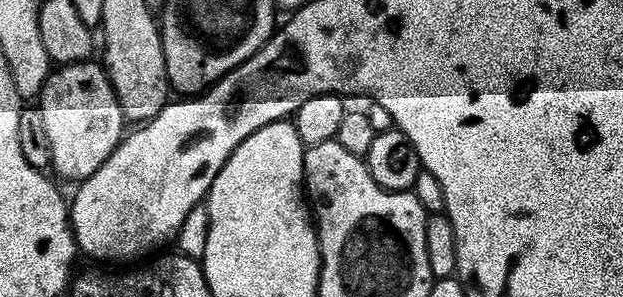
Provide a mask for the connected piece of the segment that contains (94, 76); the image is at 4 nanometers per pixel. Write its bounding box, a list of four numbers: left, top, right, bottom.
[37,59,125,183]

